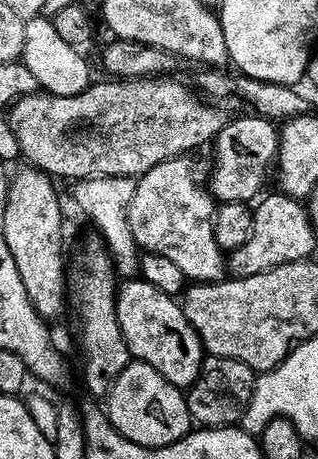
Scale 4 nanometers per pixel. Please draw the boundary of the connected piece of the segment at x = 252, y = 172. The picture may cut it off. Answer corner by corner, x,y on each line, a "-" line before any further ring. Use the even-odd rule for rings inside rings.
261,116
249,117
231,117
212,143
214,166
212,162
208,170
208,189
219,203
253,203
263,193
266,173
269,170
271,173
278,157
278,130
275,123

